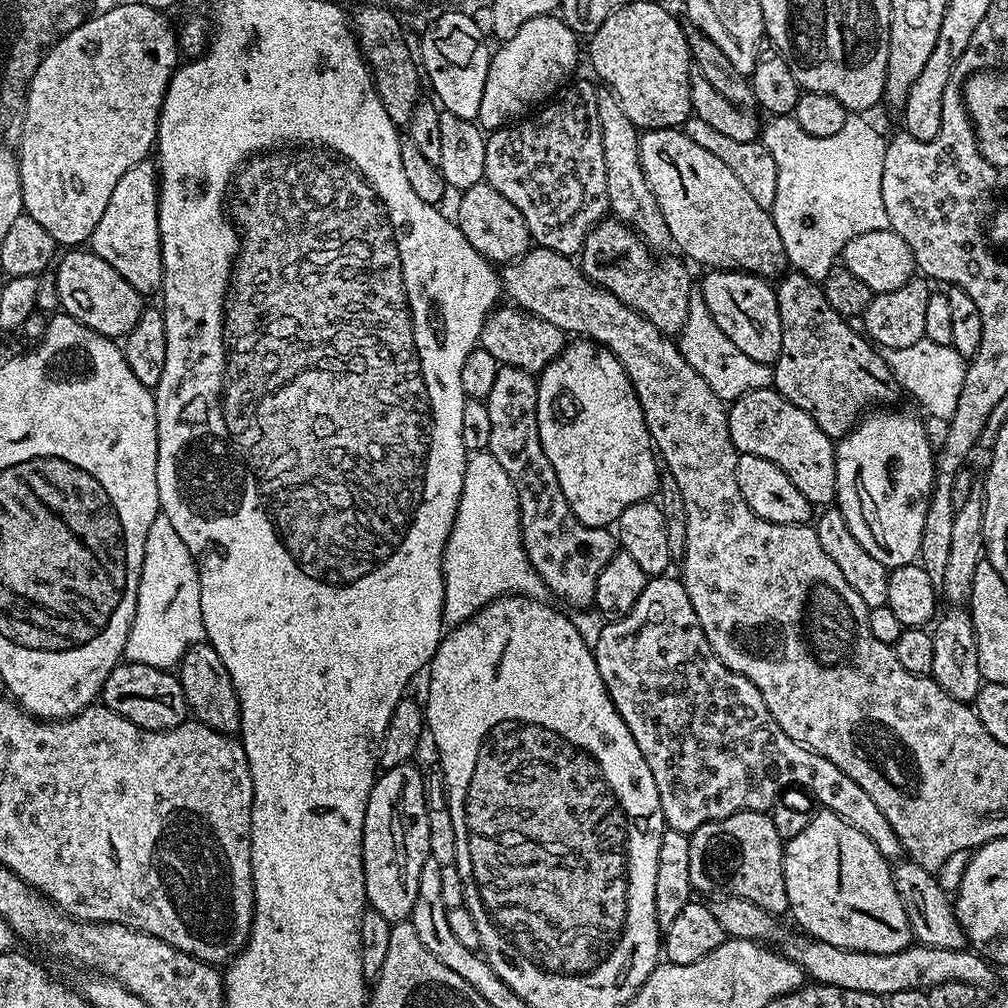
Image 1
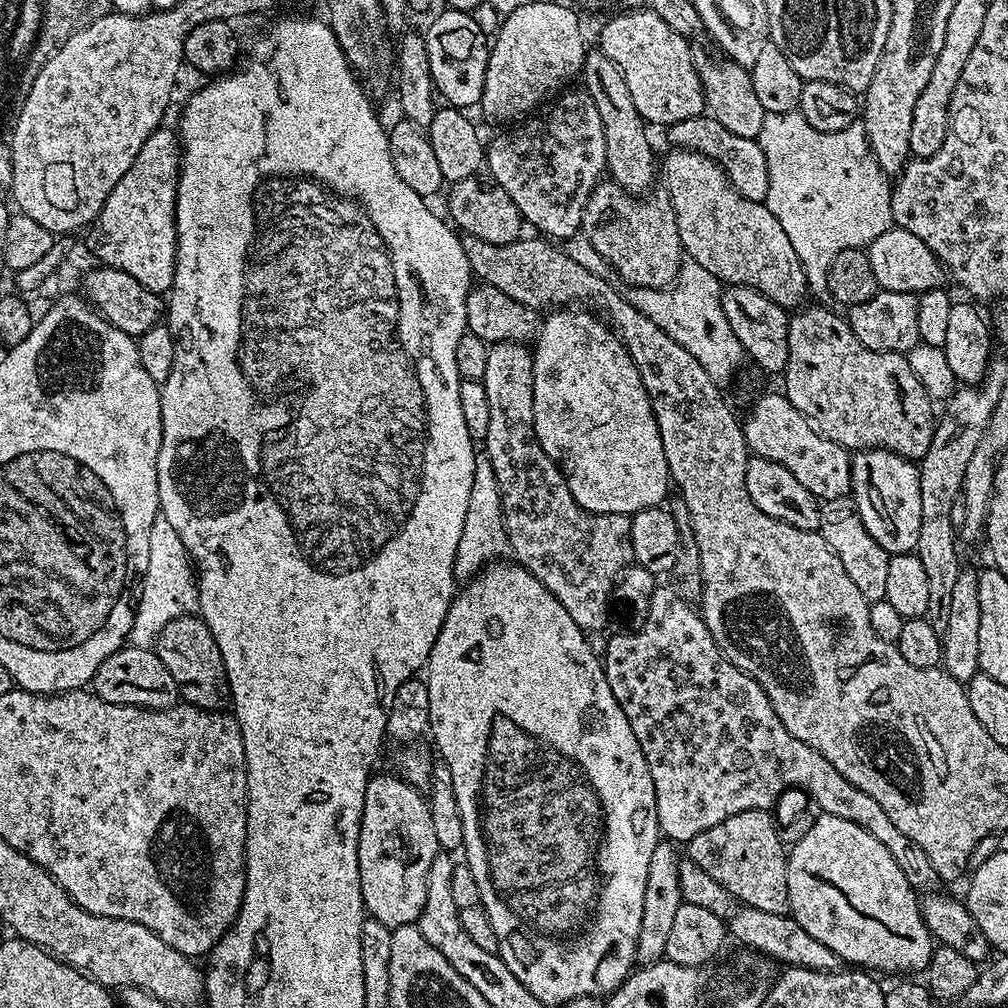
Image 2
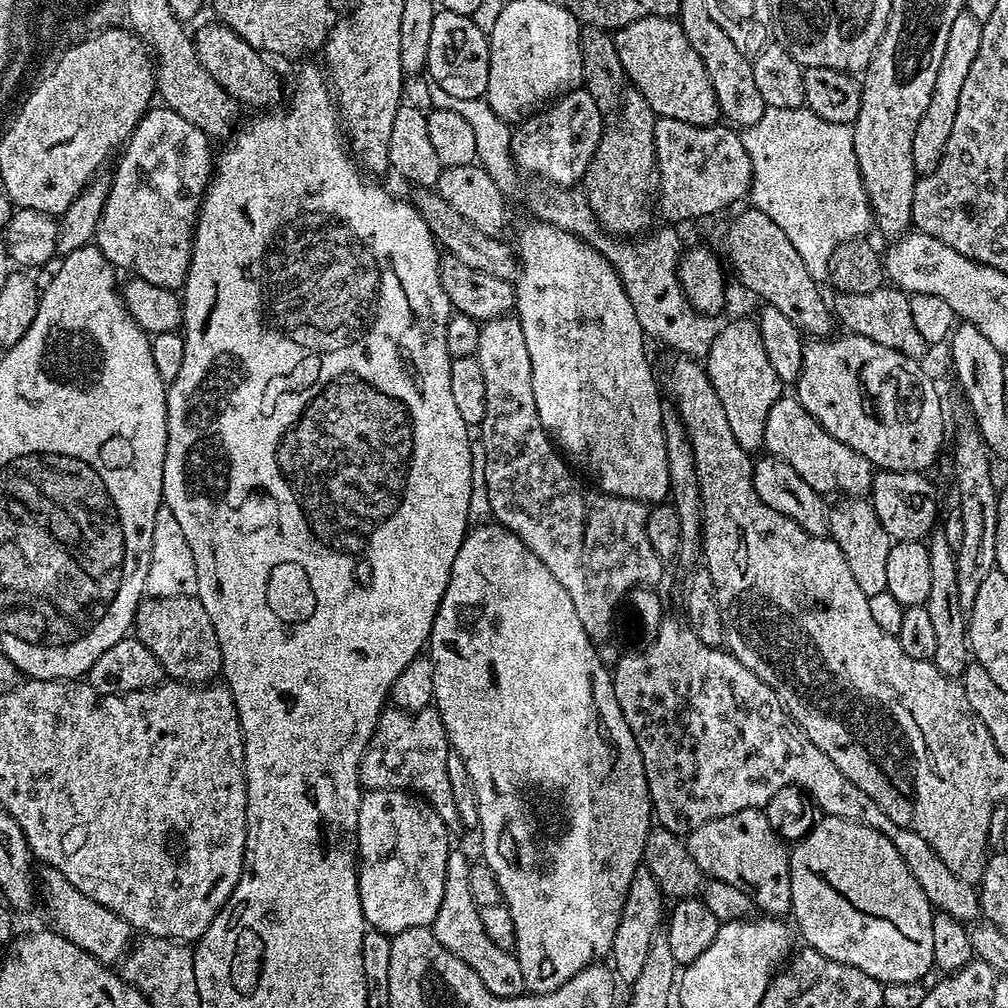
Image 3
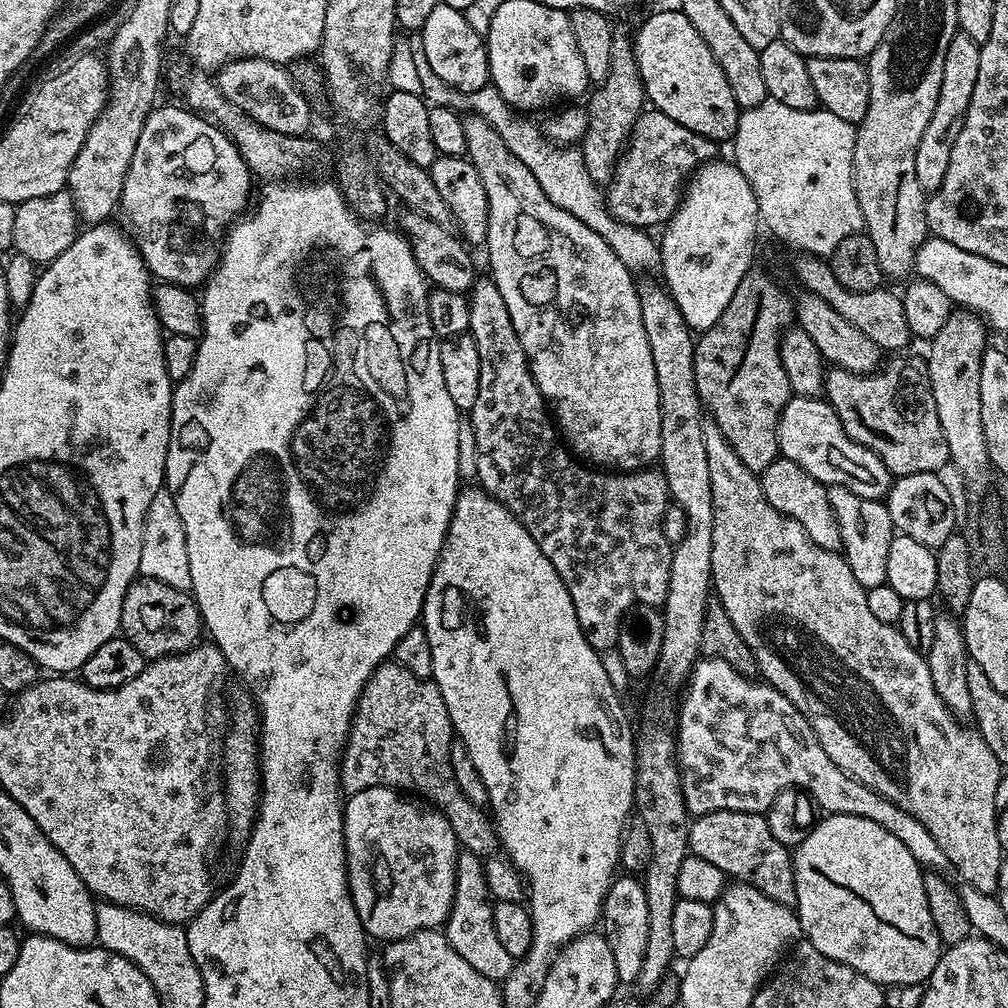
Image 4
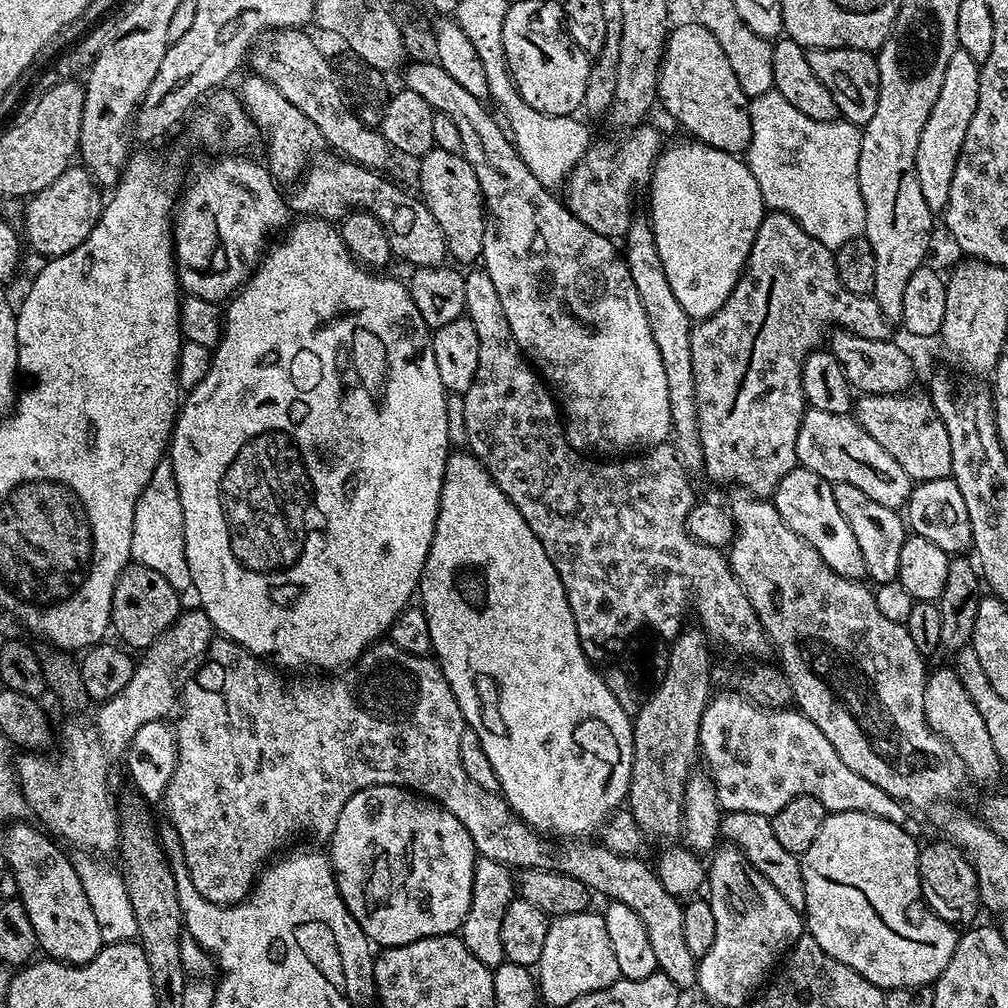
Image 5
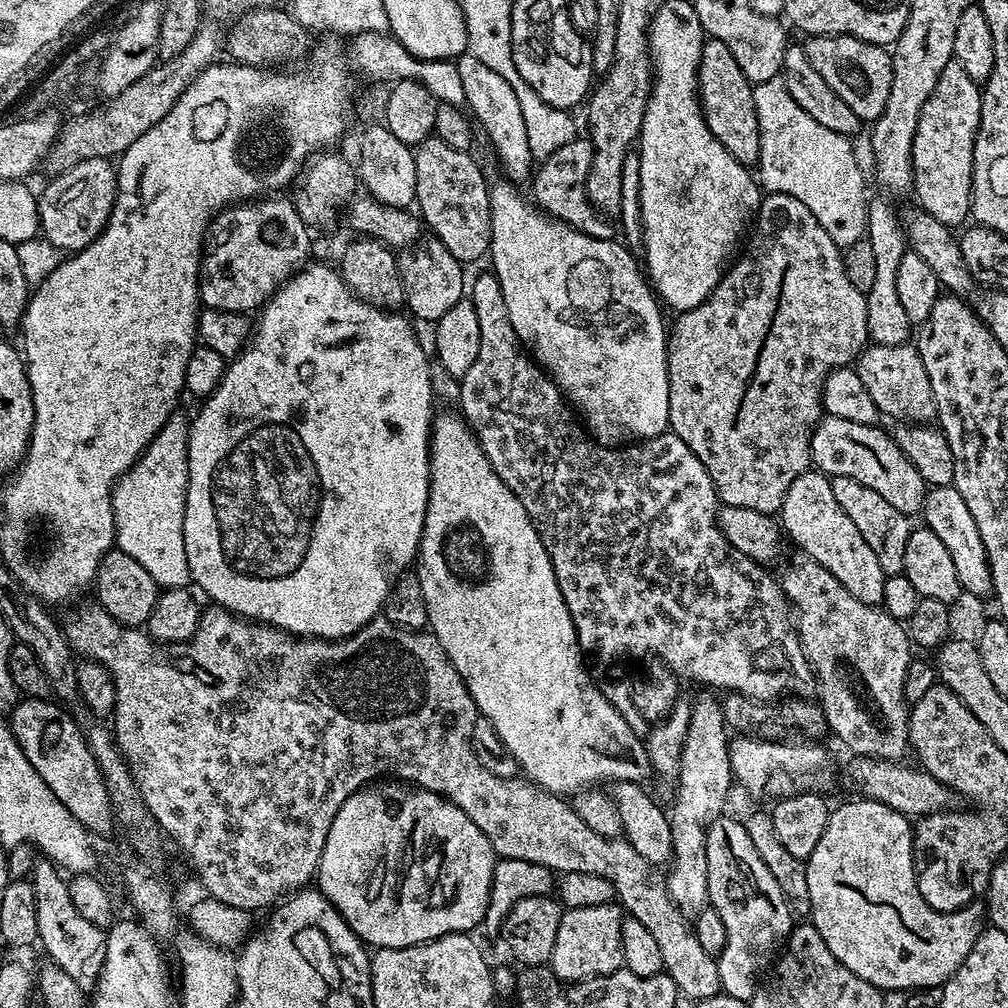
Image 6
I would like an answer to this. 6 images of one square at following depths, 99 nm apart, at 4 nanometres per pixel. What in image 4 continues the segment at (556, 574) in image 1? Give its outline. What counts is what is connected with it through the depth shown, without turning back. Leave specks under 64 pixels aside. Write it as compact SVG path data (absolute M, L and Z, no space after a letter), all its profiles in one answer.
M484 278L482 281L479 279L471 289L468 305L470 306L468 332L478 346L478 358L480 359L478 399L474 402L470 413L474 439L477 443L476 480L479 487L483 488L489 496L494 497L499 504L506 506L506 510L510 510L510 514L514 514L514 518L518 518L518 522L522 522L522 526L526 526L526 530L530 530L530 538L534 538L534 542L538 542L542 554L546 554L546 558L550 558L554 570L558 570L558 578L562 578L566 590L570 590L570 598L574 602L574 614L578 614L578 626L582 626L582 634L586 638L586 642L590 642L590 646L594 651L603 654L617 647L618 641L621 639L621 637L619 638L620 623L623 622L624 615L626 615L626 620L629 613L633 611L631 608L635 604L656 604L656 606L660 606L663 605L666 598L666 590L670 582L670 562L674 551L673 545L668 544L662 534L662 518L668 513L670 507L668 483L663 471L652 466L639 472L609 474L607 471L593 470L591 467L577 462L573 453L562 443L561 437L550 419L550 409L543 394L541 394L534 382L532 371L528 369L528 359L522 350L522 342L518 342L518 334L514 334L514 322L510 322L510 314L506 311L506 302L503 300L502 294L498 294L496 283L491 278Z

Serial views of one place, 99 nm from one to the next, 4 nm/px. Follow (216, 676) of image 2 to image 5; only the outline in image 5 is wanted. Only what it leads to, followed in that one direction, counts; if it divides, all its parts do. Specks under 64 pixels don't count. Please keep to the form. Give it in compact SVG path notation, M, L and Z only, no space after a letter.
M130 562L124 567L122 574L118 574L118 582L114 586L111 631L117 632L121 636L119 639L129 649L149 648L179 618L182 611L180 600L181 593L170 586L170 582L166 582L166 578L158 574L158 570L150 570L150 566Z

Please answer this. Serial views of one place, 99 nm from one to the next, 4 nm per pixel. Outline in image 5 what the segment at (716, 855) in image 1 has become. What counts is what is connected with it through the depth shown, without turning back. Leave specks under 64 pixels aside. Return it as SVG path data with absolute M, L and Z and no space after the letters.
M745 812L727 813L720 821L720 833L725 841L734 844L742 850L742 854L790 902L790 906L796 912L803 913L806 906L806 882L802 882L801 857L797 853L786 850L786 846L781 846L778 837L774 835L774 826L769 817L762 814L746 814Z

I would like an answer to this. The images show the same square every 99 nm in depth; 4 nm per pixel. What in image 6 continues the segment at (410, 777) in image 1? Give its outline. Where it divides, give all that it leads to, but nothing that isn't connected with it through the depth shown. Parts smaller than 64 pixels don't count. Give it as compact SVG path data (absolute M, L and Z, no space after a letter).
M376 782L371 786L358 789L334 814L334 822L330 826L330 834L326 834L326 846L322 850L320 859L320 871L318 873L318 890L324 895L333 906L342 914L342 918L354 930L354 934L364 941L365 945L373 949L378 948L409 948L415 944L427 944L430 940L437 940L446 934L455 932L471 933L472 927L479 925L486 914L486 906L490 898L490 886L494 866L498 859L496 852L490 846L486 834L454 806L445 796L439 796L436 792L427 792L424 788L415 787L407 782Z

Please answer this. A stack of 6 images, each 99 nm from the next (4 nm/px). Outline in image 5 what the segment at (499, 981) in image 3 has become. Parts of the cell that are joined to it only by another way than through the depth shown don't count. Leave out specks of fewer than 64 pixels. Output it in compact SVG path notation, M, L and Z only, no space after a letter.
M480 856L474 866L474 890L470 894L470 910L458 935L464 941L466 950L470 950L470 954L474 954L474 958L478 958L478 962L482 962L485 969L491 970L497 964L505 963L500 937L502 914L506 914L506 906L510 906L510 902L517 899L517 896L513 869L502 862L494 862L494 858Z

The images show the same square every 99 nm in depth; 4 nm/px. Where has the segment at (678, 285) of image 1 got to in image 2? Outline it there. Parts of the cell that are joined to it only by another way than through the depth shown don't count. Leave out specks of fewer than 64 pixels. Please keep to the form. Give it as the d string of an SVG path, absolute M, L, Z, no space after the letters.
M611 178L605 179L597 184L586 202L582 236L606 258L608 265L628 286L666 288L675 284L680 261L685 257L674 206L668 189L663 186L657 187L647 198L641 198L622 190Z

